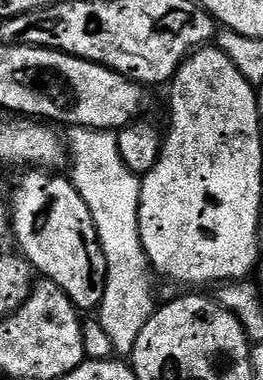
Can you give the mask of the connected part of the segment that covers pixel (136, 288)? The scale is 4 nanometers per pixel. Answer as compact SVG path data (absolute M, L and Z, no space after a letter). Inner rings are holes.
M77 126L68 134L71 135L66 135L65 142L70 157L71 154L75 157L73 181L85 204L91 208L93 224L99 230L99 243L107 261L107 287L97 311L97 319L101 328L108 333L114 349L127 352L137 340L141 328L145 328L149 312L157 306L147 287L147 253L139 244L141 178L125 168L125 160L121 160L121 148L117 148L114 133Z

